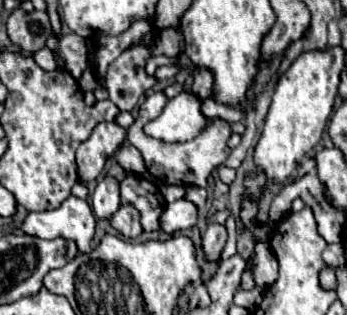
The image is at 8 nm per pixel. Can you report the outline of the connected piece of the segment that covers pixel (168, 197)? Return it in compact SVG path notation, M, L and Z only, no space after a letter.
M166 185L160 192L166 203L172 203L183 198L185 195L185 188L184 186Z

